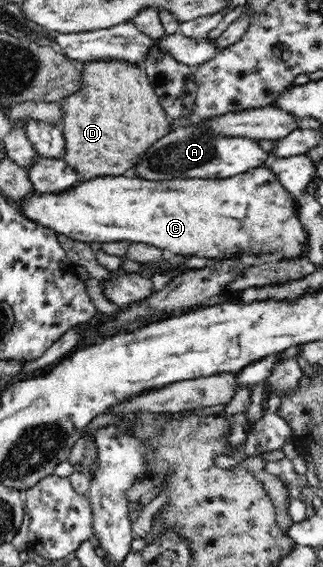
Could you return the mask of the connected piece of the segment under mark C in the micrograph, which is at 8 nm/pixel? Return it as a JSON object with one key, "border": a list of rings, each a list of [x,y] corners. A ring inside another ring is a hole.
{"border":[[[267,166],[225,179],[149,181],[123,175],[118,178],[95,178],[89,182],[81,181],[63,193],[33,193],[29,199],[17,201],[16,205],[23,215],[43,226],[88,244],[93,241],[128,241],[131,244],[146,243],[160,250],[169,249],[171,253],[185,257],[254,258],[257,262],[273,258],[293,261],[306,257],[303,245],[306,246],[307,234],[301,220],[297,219],[295,199]]]}

